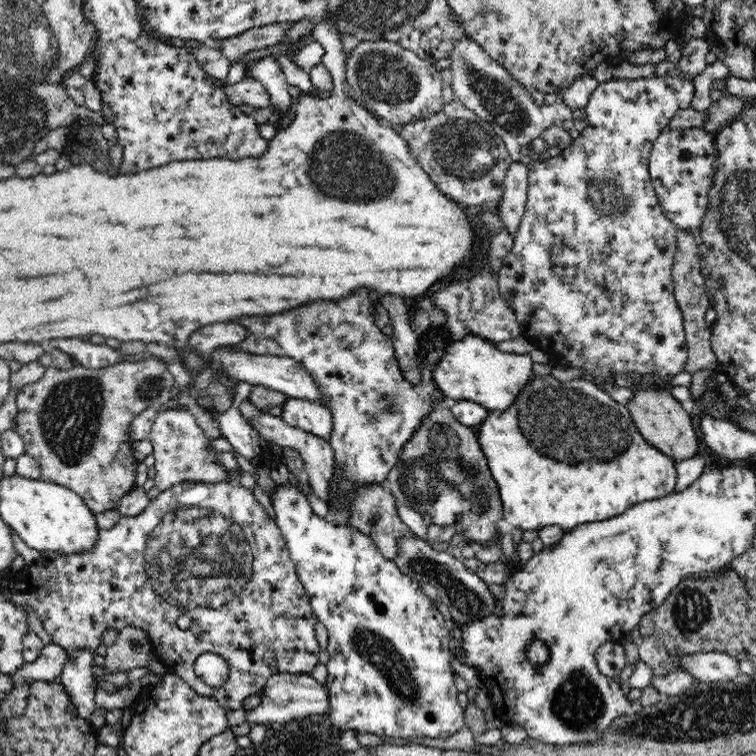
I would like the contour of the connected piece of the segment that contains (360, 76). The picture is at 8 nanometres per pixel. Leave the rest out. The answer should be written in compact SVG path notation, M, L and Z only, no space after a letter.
M384 40L361 41L348 54L346 69L348 85L357 103L368 113L392 124L405 125L430 118L445 106L441 72L400 44Z

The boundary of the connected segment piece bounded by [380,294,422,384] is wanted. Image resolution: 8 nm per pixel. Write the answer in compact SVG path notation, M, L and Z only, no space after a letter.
M386 294L386 296L380 296L380 304L390 315L389 322L393 328L391 337L393 350L402 374L411 384L420 384L422 371L416 359L419 348L418 337L412 333L412 323L406 302L400 296Z

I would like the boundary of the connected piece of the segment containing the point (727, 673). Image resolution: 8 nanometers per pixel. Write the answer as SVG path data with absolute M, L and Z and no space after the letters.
M700 652L682 656L679 668L692 673L703 683L734 680L740 674L736 658L724 652Z

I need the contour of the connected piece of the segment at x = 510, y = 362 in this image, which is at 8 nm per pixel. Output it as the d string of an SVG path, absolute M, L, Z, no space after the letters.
M468 334L445 348L432 371L438 390L450 402L470 401L488 410L506 410L534 376L530 356L498 350L493 342Z

